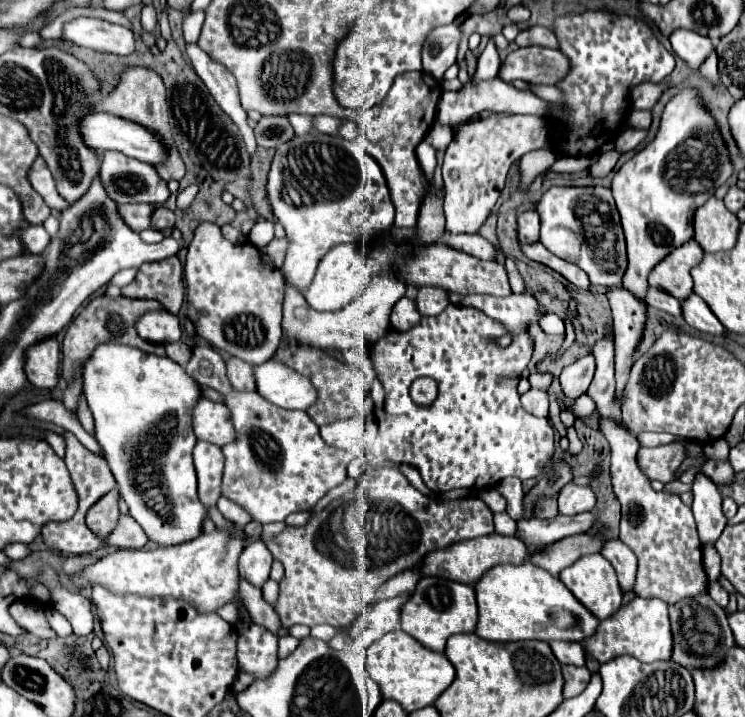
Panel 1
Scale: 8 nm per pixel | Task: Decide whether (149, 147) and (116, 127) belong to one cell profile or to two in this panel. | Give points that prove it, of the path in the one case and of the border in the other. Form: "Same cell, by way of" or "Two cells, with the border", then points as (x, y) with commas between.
Same cell, by way of (131, 138)

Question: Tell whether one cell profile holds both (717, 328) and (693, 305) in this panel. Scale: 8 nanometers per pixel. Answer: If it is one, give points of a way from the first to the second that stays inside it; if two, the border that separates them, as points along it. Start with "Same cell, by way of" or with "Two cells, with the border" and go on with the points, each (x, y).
Same cell, by way of (707, 317)

